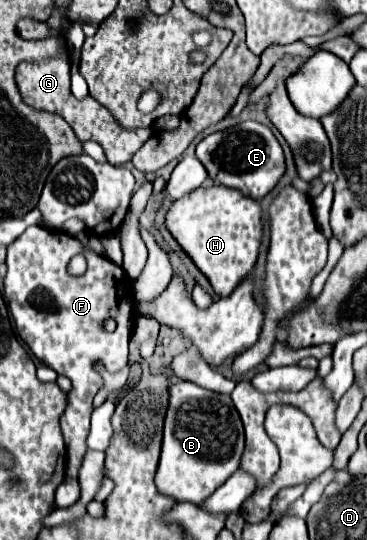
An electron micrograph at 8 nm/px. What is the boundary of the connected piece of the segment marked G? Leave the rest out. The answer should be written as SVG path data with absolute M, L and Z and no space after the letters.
M62 55L60 59L38 61L38 63L20 63L16 69L16 83L18 83L20 93L28 105L32 105L34 109L44 109L44 111L62 115L68 121L68 125L74 129L74 133L80 141L86 141L86 139L98 141L102 145L106 157L108 157L108 163L112 163L112 165L128 163L132 159L132 155L154 133L152 127L148 127L148 129L124 129L114 119L114 115L92 97L86 97L82 101L74 99L74 95L70 93L70 61L68 61L68 55Z

